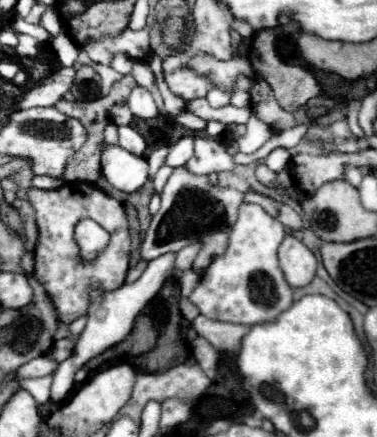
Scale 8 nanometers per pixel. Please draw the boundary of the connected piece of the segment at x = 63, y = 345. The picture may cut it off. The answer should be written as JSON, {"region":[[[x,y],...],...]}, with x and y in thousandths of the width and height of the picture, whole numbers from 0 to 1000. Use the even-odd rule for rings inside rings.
{"region":[[[156,776],[141,785],[135,803],[125,808],[125,817],[135,817],[141,826],[172,826],[183,812],[194,808],[194,789],[183,789],[183,776]]]}

